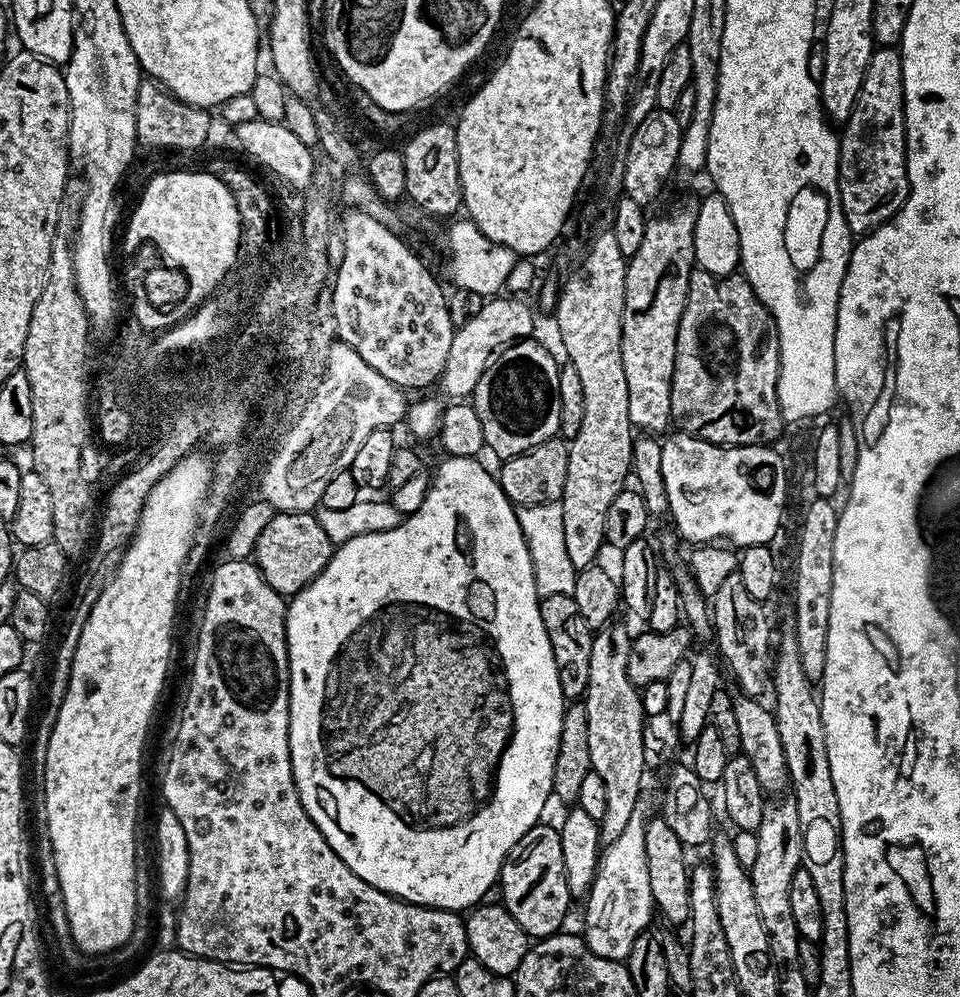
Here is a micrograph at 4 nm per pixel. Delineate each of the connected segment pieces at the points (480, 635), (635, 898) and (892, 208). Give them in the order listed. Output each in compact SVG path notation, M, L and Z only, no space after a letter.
M470 456L443 457L444 461L433 471L430 476L428 493L418 506L416 512L407 513L401 519L394 530L375 532L374 534L362 534L358 538L350 538L345 544L339 545L333 551L330 562L308 585L291 597L286 604L286 619L284 629L288 635L288 681L290 682L290 758L292 759L292 773L296 789L300 795L302 806L306 814L318 826L318 830L326 838L326 842L370 886L382 890L386 894L396 896L399 900L407 900L409 904L425 904L428 908L447 908L449 910L471 909L479 905L484 895L493 891L494 885L500 879L500 867L510 850L526 834L526 830L538 823L544 812L544 803L552 796L552 775L554 774L554 758L558 750L558 738L562 730L562 714L566 707L566 701L562 694L562 686L558 686L558 666L554 666L554 650L550 650L550 638L546 638L546 626L542 626L542 614L540 613L540 601L542 597L536 593L536 579L534 578L534 566L530 558L530 550L526 546L526 538L522 534L522 526L516 517L516 508L512 501L506 498L499 479L492 476L479 463L479 459Z
M641 802L636 805L634 814L630 814L630 822L626 822L622 834L614 838L614 842L608 844L600 855L596 868L596 875L592 878L592 888L588 891L586 903L588 909L584 912L584 929L582 935L584 941L602 958L611 960L627 961L634 942L642 935L645 935L648 923L654 916L654 905L650 894L650 874L646 874L646 830L645 824L650 819L650 811L647 803Z
M880 46L873 51L870 62L866 66L866 78L862 78L862 86L858 94L858 102L850 114L847 124L843 125L840 137L840 201L842 202L842 214L846 218L846 226L851 230L853 237L859 238L872 232L878 226L882 226L898 214L898 210L906 202L908 197L908 168L906 162L906 146L904 145L904 83L902 82L902 58L899 51L892 46Z

